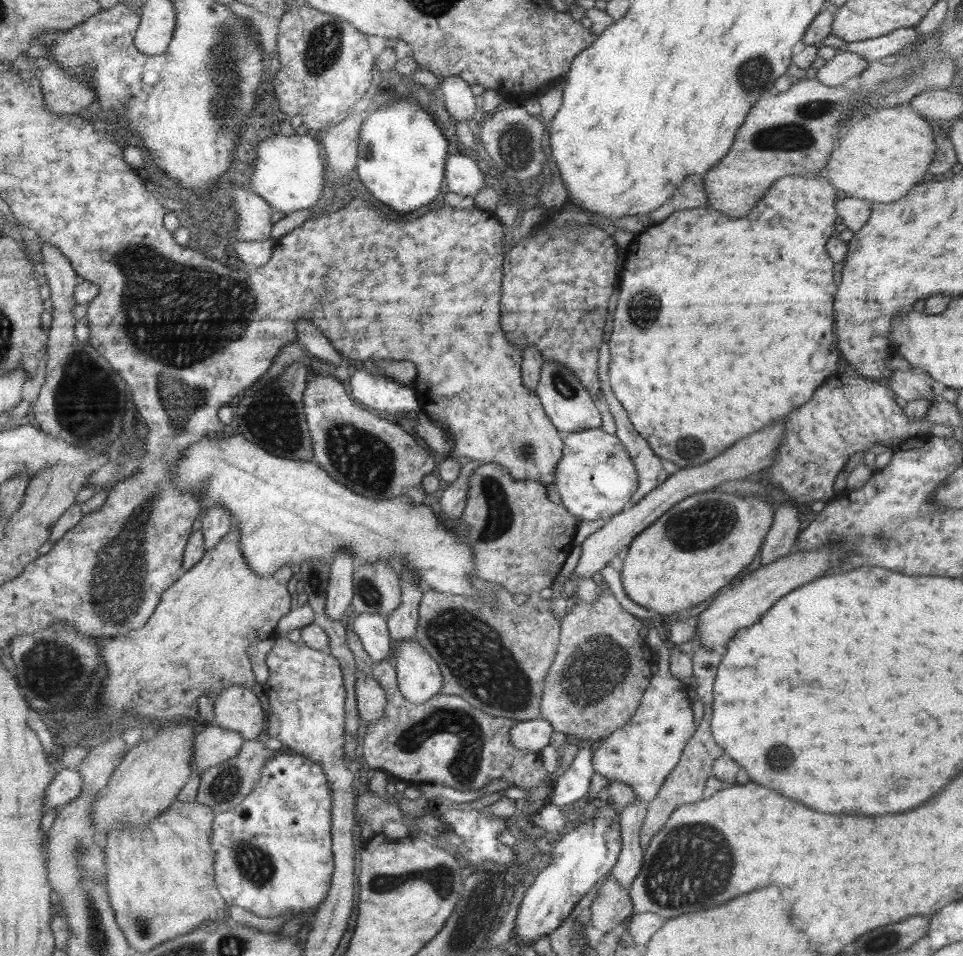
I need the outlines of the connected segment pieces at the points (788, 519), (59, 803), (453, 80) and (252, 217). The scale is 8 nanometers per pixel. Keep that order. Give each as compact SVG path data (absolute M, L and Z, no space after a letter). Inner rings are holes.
M783 503L776 506L773 523L770 525L764 544L761 546L761 566L778 560L781 556L790 554L795 549L795 543L800 532L800 507Z
M64 768L56 773L46 789L45 806L42 806L43 814L45 815L48 810L61 808L78 798L82 787L84 782L75 768Z
M446 77L441 79L440 92L447 111L456 122L469 122L474 114L482 111L475 103L475 94L471 85L459 77Z
M233 186L233 202L238 212L234 237L242 242L266 240L273 227L270 217L273 208L252 189Z

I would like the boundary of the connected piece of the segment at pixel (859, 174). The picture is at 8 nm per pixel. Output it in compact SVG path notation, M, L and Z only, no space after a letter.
M910 102L888 108L871 110L848 125L846 136L842 136L830 153L826 176L841 196L865 199L869 203L890 204L900 200L910 188L922 183L924 174L932 164L936 150L935 135L932 127L923 116L920 116Z

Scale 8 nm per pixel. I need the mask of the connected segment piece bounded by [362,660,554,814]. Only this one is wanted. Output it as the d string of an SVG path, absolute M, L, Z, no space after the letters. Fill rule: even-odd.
M390 660L374 662L370 675L384 689L387 701L384 714L375 722L368 723L362 740L362 762L366 768L380 769L386 774L393 775L400 780L401 785L438 783L465 793L479 791L490 781L503 779L508 784L529 792L527 800L530 806L526 810L528 814L536 813L548 802L554 788L546 786L549 773L544 769L541 754L516 749L510 740L510 729L520 720L490 716L474 708L461 696L448 696L441 692L424 704L414 704L403 697L397 683L395 666Z

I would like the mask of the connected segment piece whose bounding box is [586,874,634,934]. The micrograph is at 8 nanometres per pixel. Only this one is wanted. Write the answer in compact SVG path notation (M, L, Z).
M608 874L601 882L602 887L586 915L594 928L606 934L623 923L625 919L630 919L634 912L629 890L622 889L612 874Z

